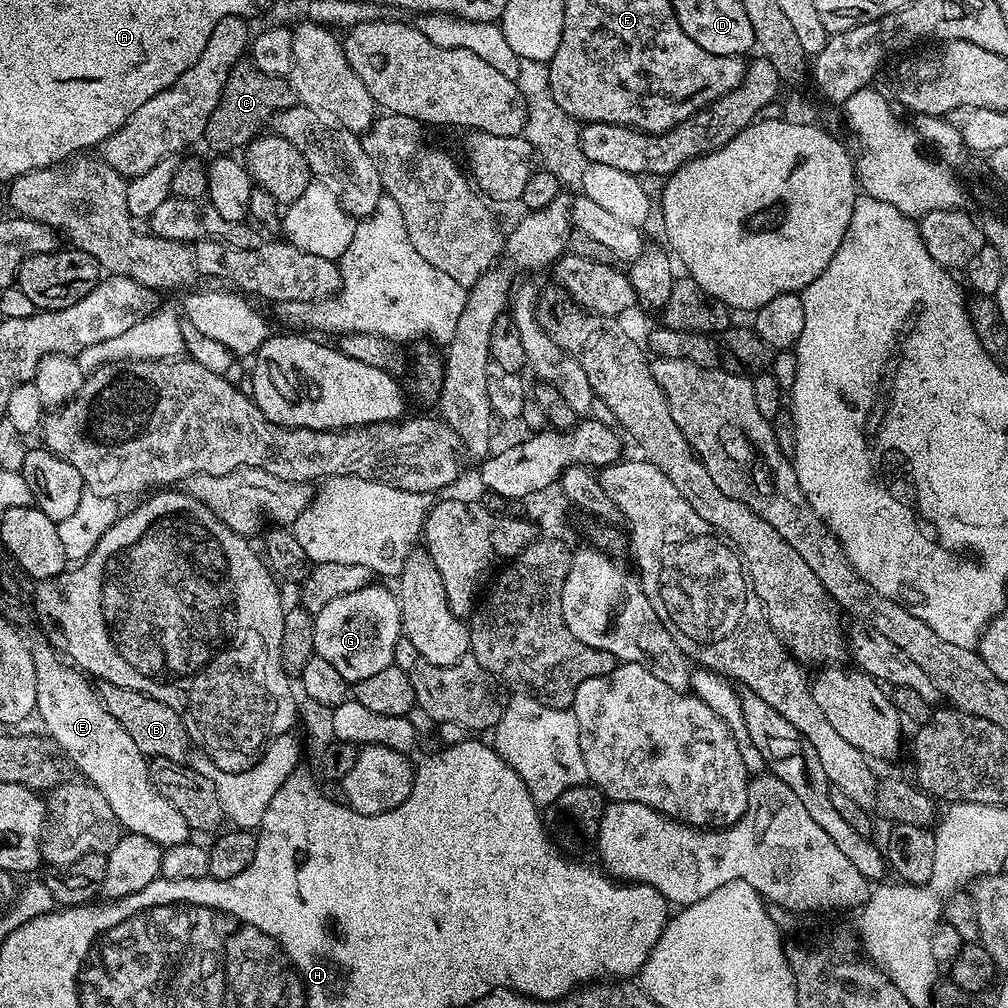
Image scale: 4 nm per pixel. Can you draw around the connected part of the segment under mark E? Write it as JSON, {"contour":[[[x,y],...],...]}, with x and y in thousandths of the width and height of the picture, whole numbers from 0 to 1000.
{"contour":[[[33,638],[31,644],[34,653],[34,669],[38,669],[38,696],[35,709],[38,714],[40,710],[41,716],[44,717],[43,725],[51,730],[53,736],[63,745],[70,761],[74,765],[76,762],[83,769],[80,771],[86,777],[101,784],[105,796],[109,796],[109,804],[113,804],[119,820],[124,826],[141,827],[141,831],[149,831],[149,835],[158,837],[162,842],[184,836],[188,829],[185,812],[181,812],[178,804],[153,781],[147,767],[148,755],[142,746],[137,744],[137,740],[133,738],[125,724],[121,722],[120,716],[115,715],[113,709],[105,704],[92,676],[84,668],[72,662],[70,658],[63,654],[60,656],[50,640]]]}

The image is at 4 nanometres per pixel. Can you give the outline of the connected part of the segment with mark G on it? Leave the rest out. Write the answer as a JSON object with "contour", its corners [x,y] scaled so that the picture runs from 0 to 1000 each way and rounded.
{"contour":[[[370,577],[359,585],[331,593],[331,597],[323,597],[312,611],[313,650],[323,653],[346,677],[367,673],[375,665],[390,662],[391,641],[399,630],[397,596],[390,584],[388,587],[376,578]]]}

